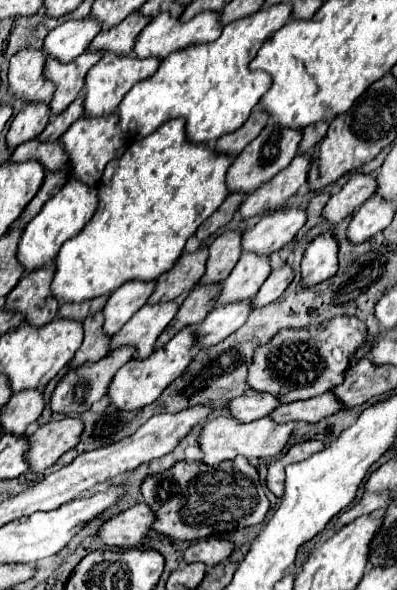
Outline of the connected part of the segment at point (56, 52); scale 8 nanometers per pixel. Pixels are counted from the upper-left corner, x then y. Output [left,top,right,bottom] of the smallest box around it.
[43,16,99,64]

